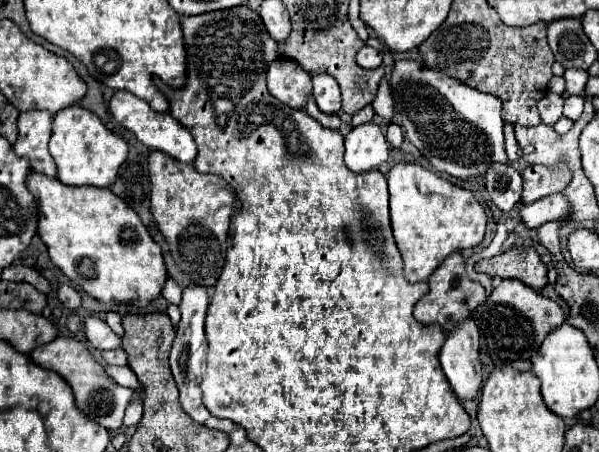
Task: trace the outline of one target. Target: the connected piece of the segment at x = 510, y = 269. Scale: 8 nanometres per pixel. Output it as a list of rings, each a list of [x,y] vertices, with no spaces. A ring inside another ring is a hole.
[[[529,245],[511,247],[497,257],[481,259],[475,263],[475,271],[501,279],[519,279],[533,289],[541,289],[547,283],[547,267],[539,253]]]

